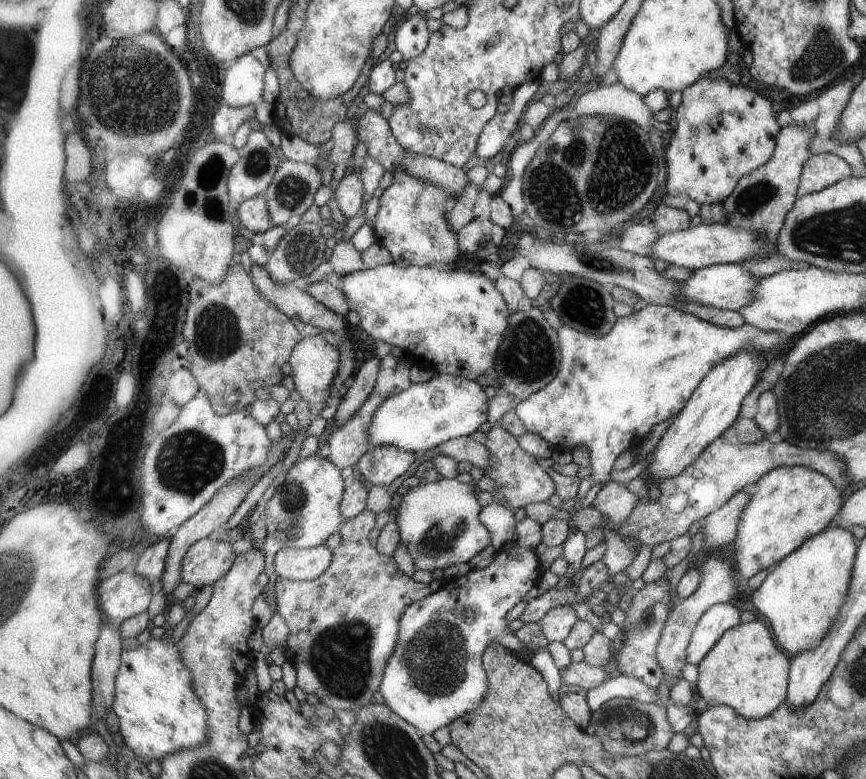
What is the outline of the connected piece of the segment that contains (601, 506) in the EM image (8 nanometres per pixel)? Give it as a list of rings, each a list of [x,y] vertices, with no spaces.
[[[605,482],[601,490],[591,500],[591,508],[599,510],[603,518],[607,518],[615,528],[621,528],[623,522],[629,518],[631,510],[639,504],[639,498],[631,494],[625,486],[617,482]]]

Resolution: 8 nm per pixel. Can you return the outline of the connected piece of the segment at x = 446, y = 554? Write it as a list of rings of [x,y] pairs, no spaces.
[[[441,478],[437,482],[421,482],[401,492],[401,506],[397,508],[395,522],[401,528],[401,544],[411,552],[417,570],[443,572],[445,568],[469,562],[473,564],[479,552],[493,544],[493,534],[481,520],[483,508],[477,502],[477,490],[457,478]]]

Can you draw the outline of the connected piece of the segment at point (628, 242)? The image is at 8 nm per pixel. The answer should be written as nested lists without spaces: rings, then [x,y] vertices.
[[[629,224],[623,234],[619,234],[619,250],[631,252],[637,256],[649,256],[651,246],[661,238],[661,232],[657,232],[651,224]]]

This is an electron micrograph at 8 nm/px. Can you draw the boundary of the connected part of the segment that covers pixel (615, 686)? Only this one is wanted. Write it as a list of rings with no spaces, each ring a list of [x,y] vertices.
[[[617,674],[613,678],[605,676],[601,686],[587,692],[587,706],[591,708],[591,712],[595,712],[613,698],[625,698],[625,700],[637,700],[643,704],[651,704],[657,700],[657,696],[659,692],[655,688],[649,688],[643,680]]]

